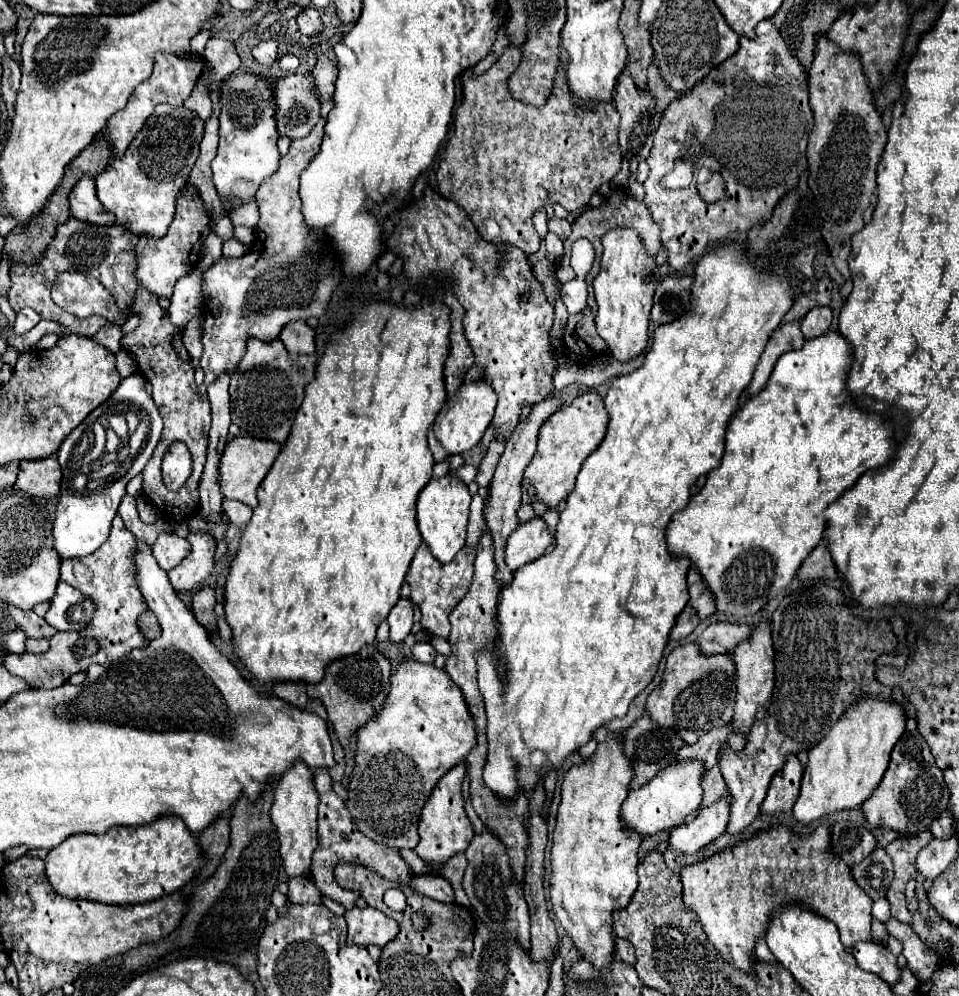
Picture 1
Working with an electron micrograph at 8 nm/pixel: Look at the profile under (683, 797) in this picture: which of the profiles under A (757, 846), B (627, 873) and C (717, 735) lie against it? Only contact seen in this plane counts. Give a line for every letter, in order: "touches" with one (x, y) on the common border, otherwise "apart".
A: apart
B: touches (620, 818)
C: touches (691, 760)

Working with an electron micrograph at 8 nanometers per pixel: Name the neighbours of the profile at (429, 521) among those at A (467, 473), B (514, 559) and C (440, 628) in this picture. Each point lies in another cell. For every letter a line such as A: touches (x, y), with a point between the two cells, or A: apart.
A: touches (458, 479)
B: apart
C: touches (437, 559)

